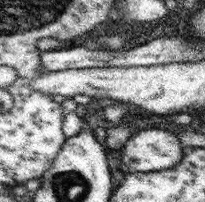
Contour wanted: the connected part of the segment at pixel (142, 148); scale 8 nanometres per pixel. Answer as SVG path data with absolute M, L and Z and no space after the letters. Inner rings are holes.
M155 128L135 131L121 151L132 172L147 173L174 168L185 156L184 149L178 135Z

